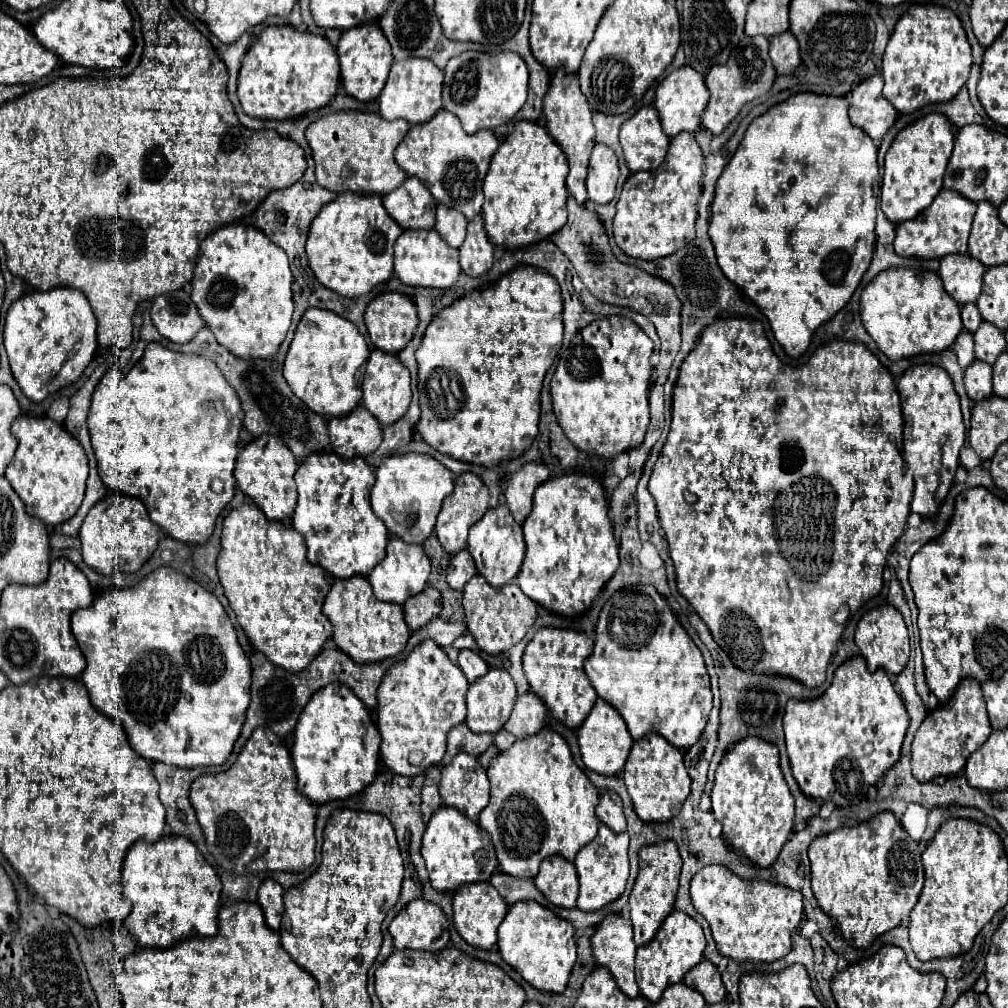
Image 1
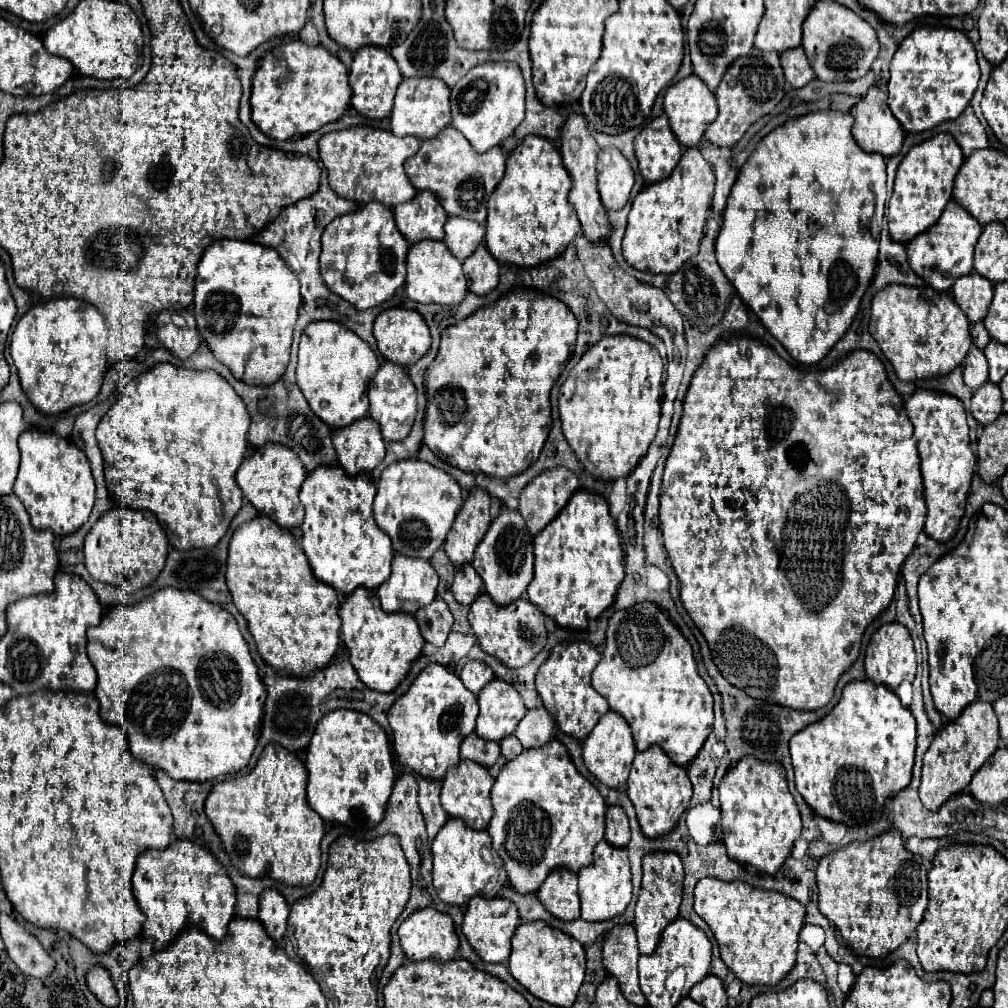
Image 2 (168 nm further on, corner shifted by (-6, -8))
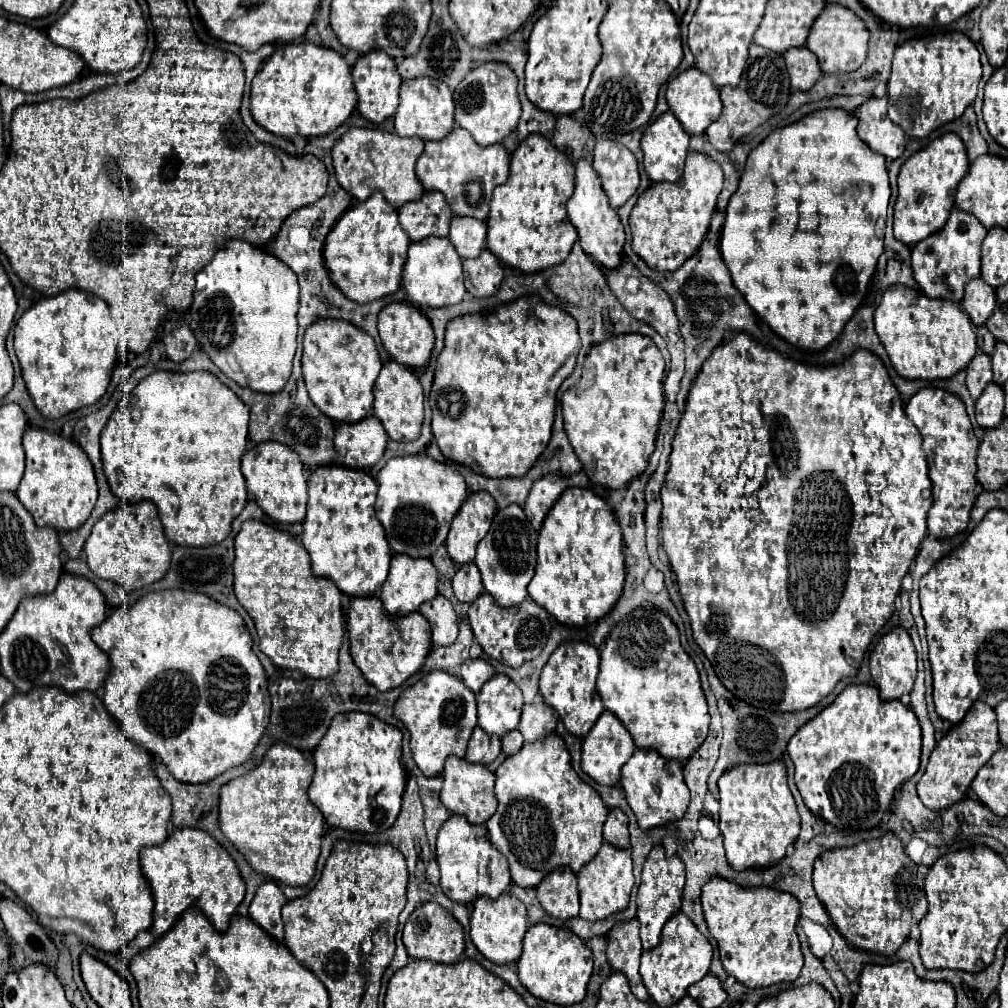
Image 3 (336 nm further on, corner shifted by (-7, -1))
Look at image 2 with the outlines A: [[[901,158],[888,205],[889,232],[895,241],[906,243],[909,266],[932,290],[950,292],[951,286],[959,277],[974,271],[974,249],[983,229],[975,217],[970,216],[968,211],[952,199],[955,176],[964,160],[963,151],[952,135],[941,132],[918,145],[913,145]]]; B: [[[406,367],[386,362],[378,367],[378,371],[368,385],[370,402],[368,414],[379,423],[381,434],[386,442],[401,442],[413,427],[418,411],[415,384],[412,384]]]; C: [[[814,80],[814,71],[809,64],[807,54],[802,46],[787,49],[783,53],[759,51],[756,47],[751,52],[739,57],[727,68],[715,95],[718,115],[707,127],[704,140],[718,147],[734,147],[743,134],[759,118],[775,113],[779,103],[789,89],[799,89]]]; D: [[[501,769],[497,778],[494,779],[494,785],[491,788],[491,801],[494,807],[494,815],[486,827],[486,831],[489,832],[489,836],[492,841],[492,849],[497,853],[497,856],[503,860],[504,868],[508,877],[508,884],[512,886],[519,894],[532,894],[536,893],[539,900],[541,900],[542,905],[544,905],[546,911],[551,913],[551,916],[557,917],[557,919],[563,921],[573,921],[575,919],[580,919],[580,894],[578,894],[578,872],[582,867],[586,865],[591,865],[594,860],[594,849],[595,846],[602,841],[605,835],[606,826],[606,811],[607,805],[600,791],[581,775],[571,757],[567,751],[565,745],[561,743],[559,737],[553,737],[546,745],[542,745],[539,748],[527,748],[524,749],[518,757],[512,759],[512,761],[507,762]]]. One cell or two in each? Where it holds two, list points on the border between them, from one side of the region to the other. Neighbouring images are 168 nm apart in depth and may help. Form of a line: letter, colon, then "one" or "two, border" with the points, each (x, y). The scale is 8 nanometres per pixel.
A: two, border (951, 199), (946, 203), (936, 221), (915, 235), (906, 244)
B: one
C: two, border (780, 54), (779, 63), (787, 87)
D: two, border (577, 874), (566, 867), (555, 867), (546, 875), (536, 892)

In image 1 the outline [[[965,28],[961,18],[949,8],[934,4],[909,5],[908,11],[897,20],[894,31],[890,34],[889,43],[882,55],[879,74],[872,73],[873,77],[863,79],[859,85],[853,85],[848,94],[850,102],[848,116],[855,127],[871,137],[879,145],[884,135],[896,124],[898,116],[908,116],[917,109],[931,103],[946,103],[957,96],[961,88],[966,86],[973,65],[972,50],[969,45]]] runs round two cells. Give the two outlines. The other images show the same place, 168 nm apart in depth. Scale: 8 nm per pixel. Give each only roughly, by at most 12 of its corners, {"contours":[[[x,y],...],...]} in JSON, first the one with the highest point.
{"contours":[[[909,5],[882,55],[902,116],[946,103],[973,65],[961,18]],[[873,72],[848,94],[848,116],[879,145],[901,114]]]}

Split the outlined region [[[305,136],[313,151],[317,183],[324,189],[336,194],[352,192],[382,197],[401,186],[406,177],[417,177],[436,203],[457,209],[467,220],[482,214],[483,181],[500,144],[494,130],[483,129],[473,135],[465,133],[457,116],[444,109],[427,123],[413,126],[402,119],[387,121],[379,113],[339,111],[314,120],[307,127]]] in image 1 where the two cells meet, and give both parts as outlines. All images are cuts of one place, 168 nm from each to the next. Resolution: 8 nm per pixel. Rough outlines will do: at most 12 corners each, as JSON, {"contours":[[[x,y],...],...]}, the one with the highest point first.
{"contours":[[[447,110],[410,126],[396,165],[434,201],[482,214],[500,141]],[[339,111],[305,131],[317,183],[385,196],[402,119]]]}

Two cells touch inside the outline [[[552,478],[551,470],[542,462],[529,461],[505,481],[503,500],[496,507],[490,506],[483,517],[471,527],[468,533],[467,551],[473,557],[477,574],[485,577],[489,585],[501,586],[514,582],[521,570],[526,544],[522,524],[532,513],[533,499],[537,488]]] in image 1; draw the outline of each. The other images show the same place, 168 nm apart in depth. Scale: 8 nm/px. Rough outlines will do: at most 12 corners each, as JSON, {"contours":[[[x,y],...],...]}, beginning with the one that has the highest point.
{"contours":[[[529,461],[505,481],[503,501],[517,523],[532,513],[552,473]],[[505,501],[471,527],[466,548],[492,587],[516,580],[522,524]]]}

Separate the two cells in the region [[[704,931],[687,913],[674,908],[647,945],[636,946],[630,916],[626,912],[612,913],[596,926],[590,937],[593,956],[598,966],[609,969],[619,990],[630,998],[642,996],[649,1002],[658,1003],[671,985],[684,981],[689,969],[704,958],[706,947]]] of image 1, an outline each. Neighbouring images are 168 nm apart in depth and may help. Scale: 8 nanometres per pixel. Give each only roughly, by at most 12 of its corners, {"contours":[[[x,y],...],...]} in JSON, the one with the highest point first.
{"contours":[[[674,908],[636,946],[640,996],[658,1003],[704,958],[704,931]],[[612,913],[590,937],[598,966],[640,996],[630,916]]]}

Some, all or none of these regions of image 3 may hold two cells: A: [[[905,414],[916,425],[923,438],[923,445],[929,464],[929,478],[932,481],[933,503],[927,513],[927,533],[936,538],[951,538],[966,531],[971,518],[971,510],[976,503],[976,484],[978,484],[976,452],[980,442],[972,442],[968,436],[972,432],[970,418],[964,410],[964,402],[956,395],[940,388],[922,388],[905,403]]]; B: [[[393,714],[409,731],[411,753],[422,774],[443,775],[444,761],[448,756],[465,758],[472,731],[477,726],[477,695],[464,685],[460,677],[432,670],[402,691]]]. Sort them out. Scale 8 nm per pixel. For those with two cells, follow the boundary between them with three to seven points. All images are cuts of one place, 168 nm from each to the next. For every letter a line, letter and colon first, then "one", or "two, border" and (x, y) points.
A: one
B: one

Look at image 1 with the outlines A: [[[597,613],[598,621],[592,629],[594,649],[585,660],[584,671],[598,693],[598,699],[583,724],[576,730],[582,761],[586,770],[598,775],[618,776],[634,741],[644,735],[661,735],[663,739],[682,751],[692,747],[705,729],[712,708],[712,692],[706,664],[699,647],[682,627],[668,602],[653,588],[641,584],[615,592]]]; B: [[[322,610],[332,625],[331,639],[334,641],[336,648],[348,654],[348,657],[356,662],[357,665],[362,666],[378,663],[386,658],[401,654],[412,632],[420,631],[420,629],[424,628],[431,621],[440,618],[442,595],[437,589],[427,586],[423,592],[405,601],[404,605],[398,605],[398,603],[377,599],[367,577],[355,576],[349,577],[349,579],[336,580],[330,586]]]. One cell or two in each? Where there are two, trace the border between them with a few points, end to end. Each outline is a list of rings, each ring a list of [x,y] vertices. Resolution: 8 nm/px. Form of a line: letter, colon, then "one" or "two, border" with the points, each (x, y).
A: two, border (598, 698), (606, 700), (618, 712), (624, 720), (628, 733), (634, 740)
B: two, border (402, 605), (403, 618), (411, 632)

